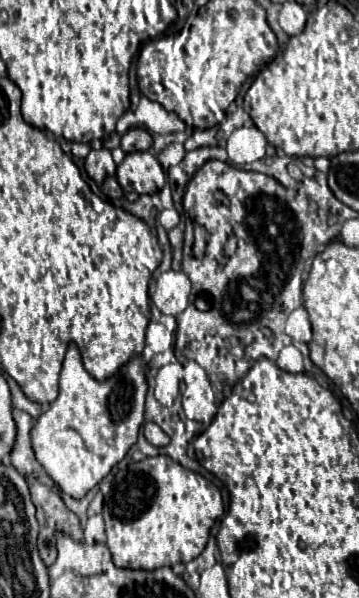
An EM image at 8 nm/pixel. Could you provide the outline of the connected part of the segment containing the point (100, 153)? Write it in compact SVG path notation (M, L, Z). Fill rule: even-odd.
M106 148L90 150L90 154L88 154L86 162L84 162L84 168L86 168L88 176L90 176L96 184L100 184L104 178L116 174L116 164L114 164L114 160L112 160L110 150L106 150Z

